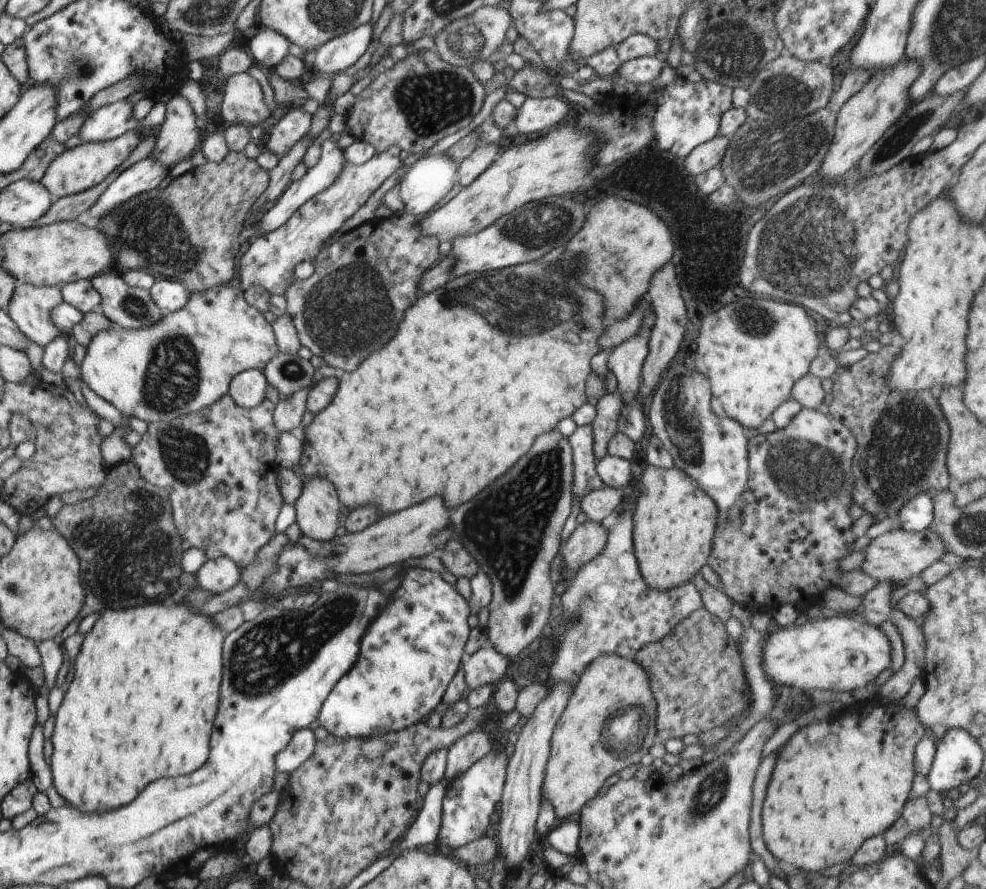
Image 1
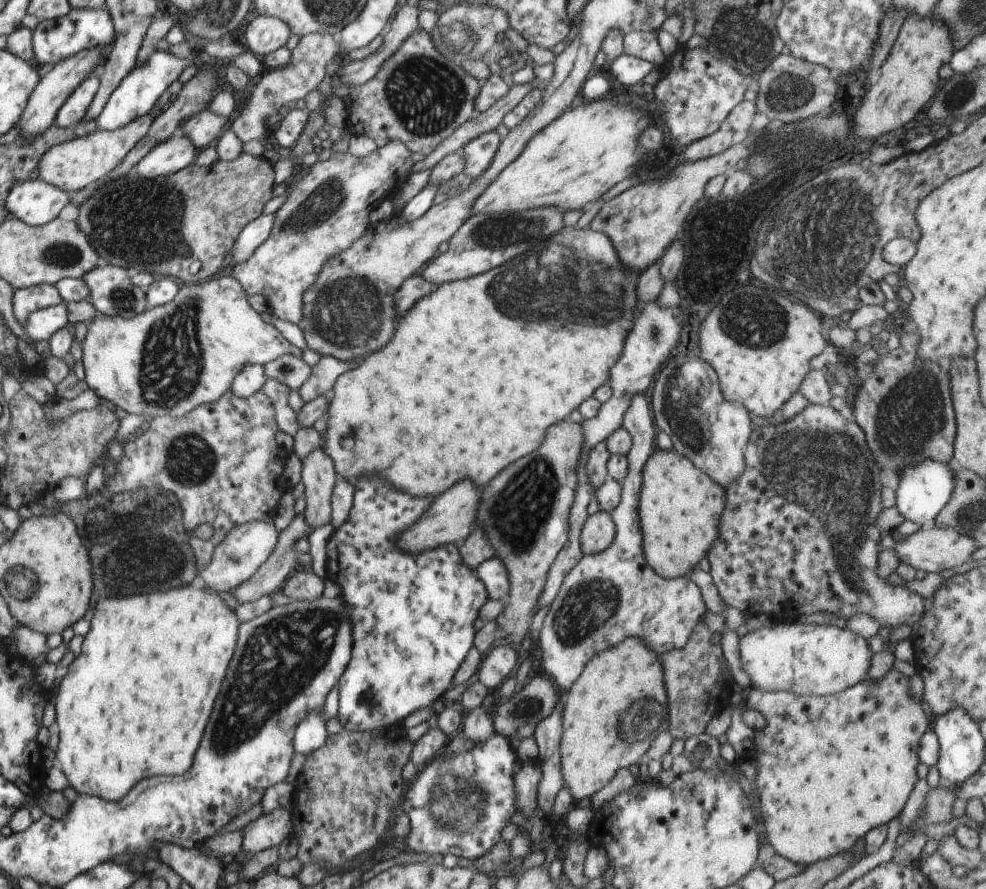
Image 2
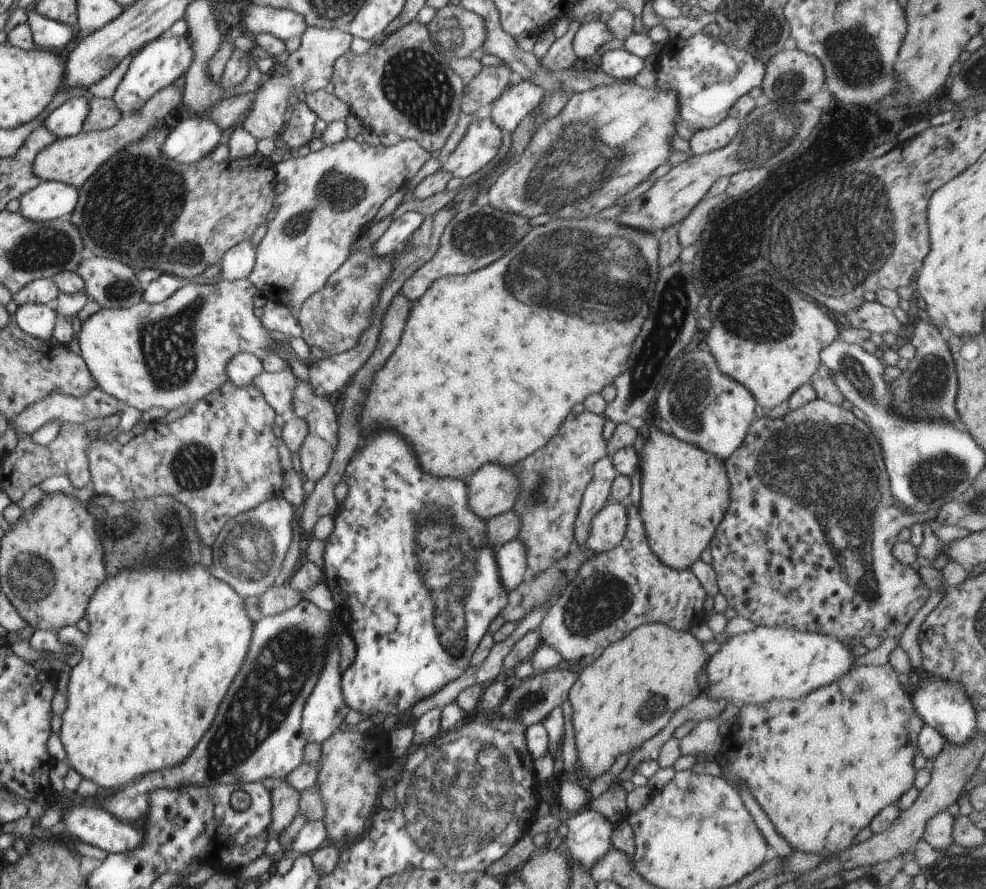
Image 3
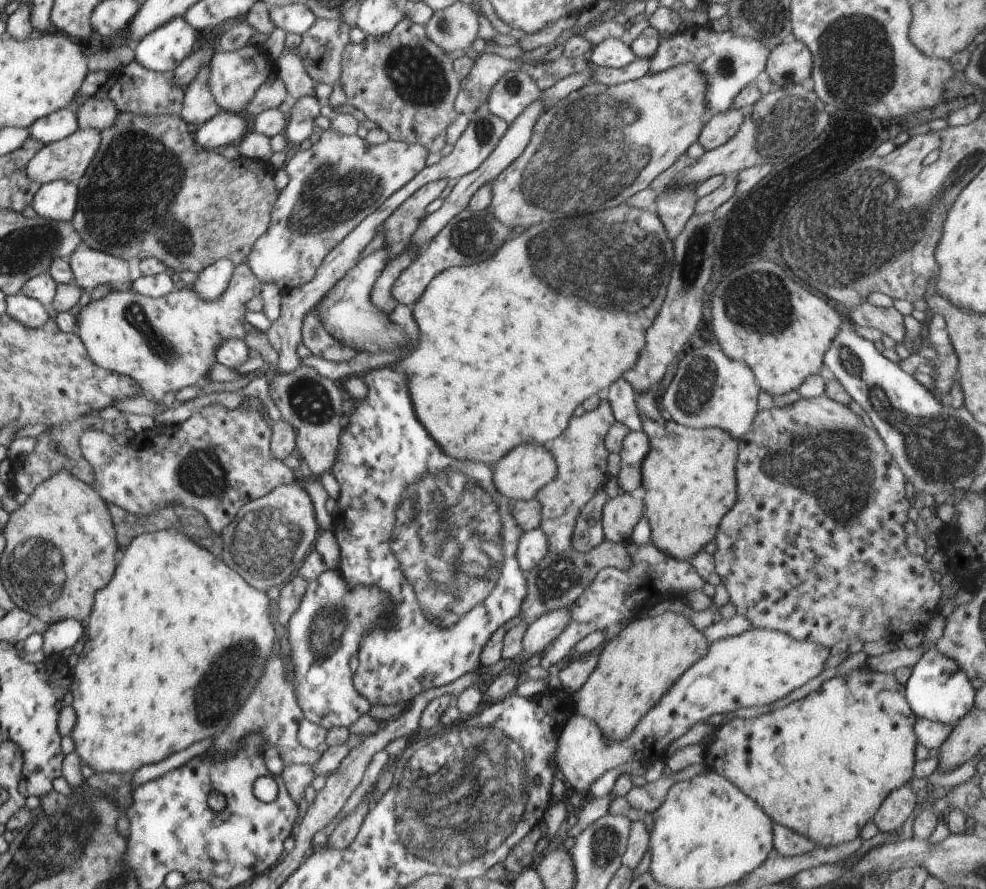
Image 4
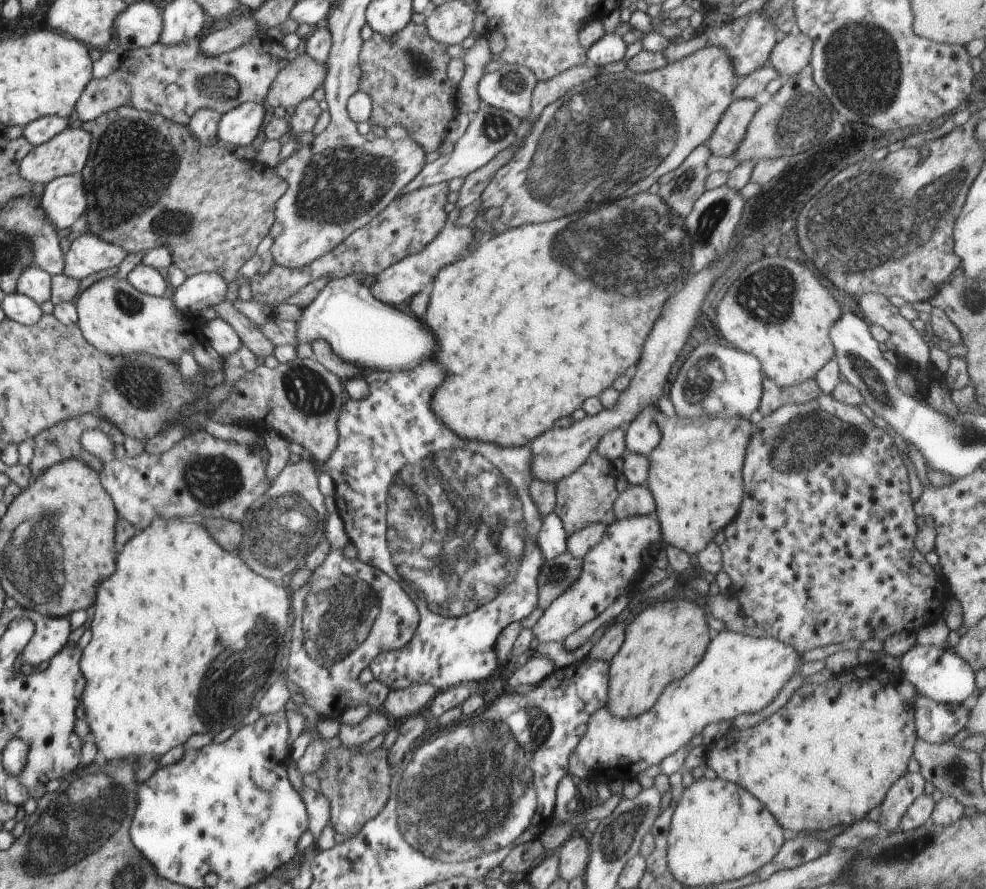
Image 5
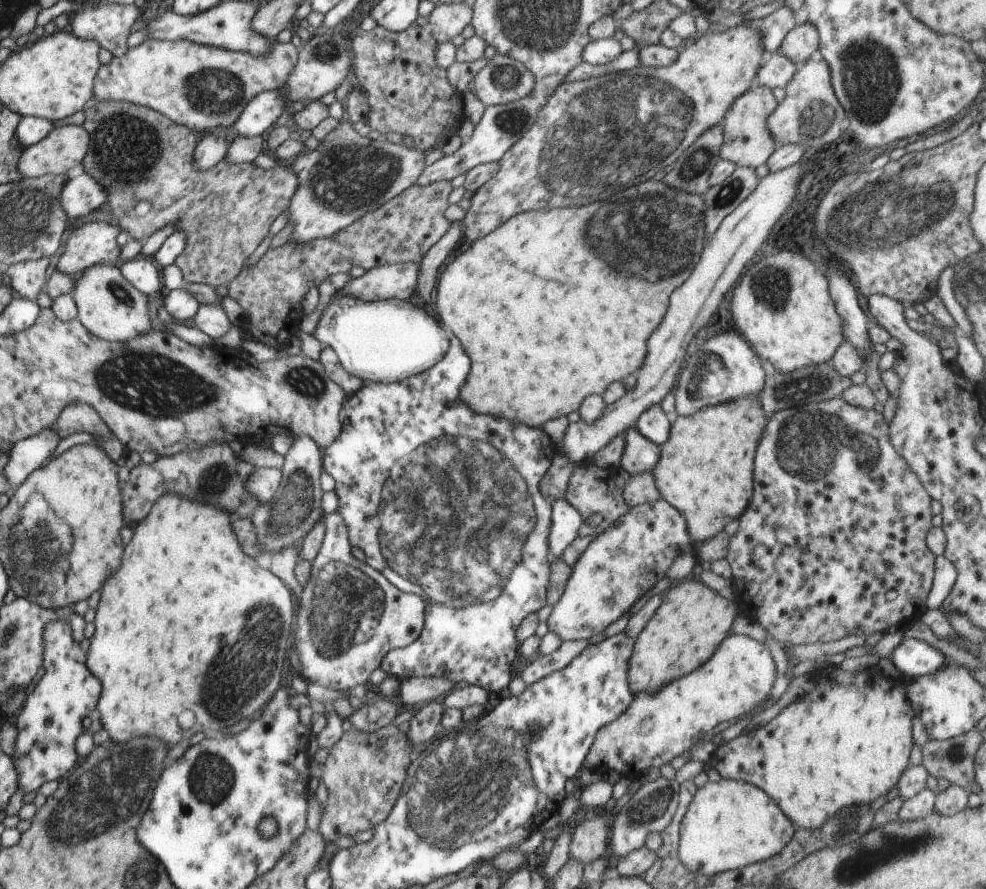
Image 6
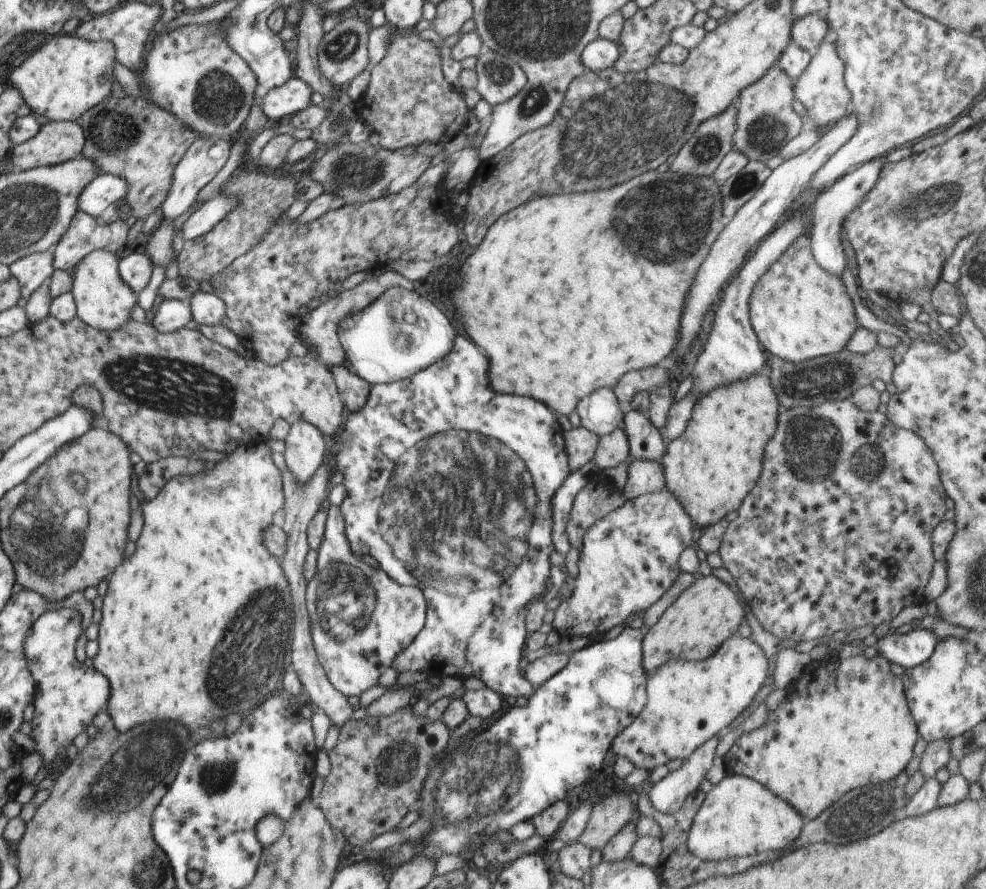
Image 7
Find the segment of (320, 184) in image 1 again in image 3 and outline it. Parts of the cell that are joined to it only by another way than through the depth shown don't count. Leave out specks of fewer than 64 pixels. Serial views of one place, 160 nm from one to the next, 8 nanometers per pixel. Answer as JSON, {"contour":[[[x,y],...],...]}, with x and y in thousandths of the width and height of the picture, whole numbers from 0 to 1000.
{"contour":[[[254,269],[236,277],[224,290],[224,315],[236,316],[249,314],[259,296],[260,278],[256,277]]]}

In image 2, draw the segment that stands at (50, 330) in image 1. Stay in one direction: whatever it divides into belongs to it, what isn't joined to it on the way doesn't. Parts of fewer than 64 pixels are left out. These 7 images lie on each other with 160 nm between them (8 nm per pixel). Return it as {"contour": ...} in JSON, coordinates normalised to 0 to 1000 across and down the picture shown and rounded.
{"contour":[[[42,319],[26,323],[13,331],[13,350],[17,361],[23,367],[26,357],[35,349],[60,343],[65,340],[57,321]]]}

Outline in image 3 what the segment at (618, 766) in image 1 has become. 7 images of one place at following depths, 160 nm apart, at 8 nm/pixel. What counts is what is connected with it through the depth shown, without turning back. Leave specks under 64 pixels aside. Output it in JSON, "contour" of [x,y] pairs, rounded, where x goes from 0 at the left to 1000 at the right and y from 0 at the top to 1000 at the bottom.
{"contour":[[[666,700],[657,701],[646,704],[641,711],[638,711],[633,718],[618,724],[612,732],[611,736],[595,750],[590,751],[586,758],[584,767],[580,771],[577,776],[577,787],[580,793],[580,812],[583,823],[583,837],[585,844],[586,858],[589,859],[591,864],[591,873],[595,873],[599,877],[603,877],[610,871],[613,871],[619,862],[623,858],[625,853],[630,848],[635,848],[642,843],[647,843],[652,835],[655,835],[658,830],[661,830],[664,826],[667,826],[678,812],[680,808],[692,796],[692,794],[698,792],[698,790],[704,787],[705,784],[711,781],[711,775],[708,773],[706,767],[709,757],[714,751],[714,747],[718,744],[720,733],[714,732],[712,722],[706,718],[706,715],[698,710],[691,710],[677,704],[676,702]]]}

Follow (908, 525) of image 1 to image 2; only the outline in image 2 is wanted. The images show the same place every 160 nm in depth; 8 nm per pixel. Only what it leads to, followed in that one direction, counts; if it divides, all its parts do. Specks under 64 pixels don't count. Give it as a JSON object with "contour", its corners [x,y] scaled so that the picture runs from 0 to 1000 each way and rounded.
{"contour":[[[945,516],[923,521],[918,530],[914,531],[911,549],[908,551],[908,569],[919,585],[941,594],[947,591],[952,574],[963,562],[968,549],[969,529],[961,521]]]}

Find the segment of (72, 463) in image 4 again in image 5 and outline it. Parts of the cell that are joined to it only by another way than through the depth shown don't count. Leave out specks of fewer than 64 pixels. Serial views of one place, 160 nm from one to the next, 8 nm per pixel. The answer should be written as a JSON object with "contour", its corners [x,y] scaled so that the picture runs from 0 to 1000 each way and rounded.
{"contour":[[[88,465],[88,466],[78,467],[77,469],[72,470],[72,471],[66,471],[65,474],[62,474],[59,478],[56,478],[55,480],[53,480],[50,484],[47,484],[46,486],[42,487],[40,490],[37,490],[37,493],[34,493],[34,497],[37,497],[37,499],[38,499],[38,504],[37,504],[38,511],[45,511],[45,513],[39,513],[40,519],[32,517],[29,525],[32,529],[33,535],[31,537],[31,541],[27,541],[27,539],[24,539],[24,544],[29,546],[30,542],[33,542],[34,540],[37,540],[37,534],[43,532],[44,530],[47,530],[47,526],[51,526],[51,524],[53,524],[53,522],[58,522],[57,521],[57,511],[61,511],[61,513],[67,513],[67,516],[69,516],[69,513],[75,513],[75,515],[77,515],[77,516],[82,516],[85,521],[88,521],[94,529],[97,529],[99,532],[101,532],[103,530],[103,526],[104,526],[104,519],[101,515],[98,515],[97,513],[94,513],[92,510],[89,510],[83,503],[83,499],[81,498],[81,493],[85,489],[85,486],[87,485],[87,481],[95,483],[95,481],[100,481],[101,479],[117,479],[117,478],[116,477],[110,477],[110,475],[108,475],[108,472],[105,472],[104,469],[99,470],[99,468],[95,468],[95,465],[94,466]]]}

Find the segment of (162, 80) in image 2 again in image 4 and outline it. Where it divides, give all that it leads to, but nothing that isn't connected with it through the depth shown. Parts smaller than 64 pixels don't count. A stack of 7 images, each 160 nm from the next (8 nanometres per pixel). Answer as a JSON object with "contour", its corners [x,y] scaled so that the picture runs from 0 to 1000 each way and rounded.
{"contour":[[[187,19],[174,20],[160,34],[146,40],[135,53],[136,67],[154,81],[175,81],[195,58],[203,38],[189,27]]]}

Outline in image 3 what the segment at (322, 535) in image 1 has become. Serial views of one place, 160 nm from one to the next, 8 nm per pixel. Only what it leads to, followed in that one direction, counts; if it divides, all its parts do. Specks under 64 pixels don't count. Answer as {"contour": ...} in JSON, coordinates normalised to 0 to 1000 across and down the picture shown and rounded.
{"contour":[[[302,427],[296,442],[296,468],[309,472],[312,478],[312,486],[308,497],[303,504],[304,524],[306,533],[311,539],[325,540],[333,531],[340,504],[342,503],[342,475],[344,467],[334,447],[322,444],[314,429]]]}

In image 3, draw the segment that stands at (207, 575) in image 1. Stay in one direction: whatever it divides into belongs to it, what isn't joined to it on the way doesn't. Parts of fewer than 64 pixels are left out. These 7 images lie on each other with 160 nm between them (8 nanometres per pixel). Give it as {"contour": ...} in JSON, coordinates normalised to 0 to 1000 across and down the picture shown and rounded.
{"contour":[[[282,557],[234,583],[215,612],[216,649],[229,654],[245,673],[268,668],[278,658],[284,641],[288,641],[288,627],[296,612],[300,582],[303,578],[299,569]]]}

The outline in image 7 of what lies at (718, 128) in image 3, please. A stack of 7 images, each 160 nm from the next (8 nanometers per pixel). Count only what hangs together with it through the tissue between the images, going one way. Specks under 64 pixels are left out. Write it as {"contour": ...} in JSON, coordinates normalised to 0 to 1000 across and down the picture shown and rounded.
{"contour":[[[787,71],[774,88],[753,101],[746,116],[748,132],[746,148],[742,153],[744,169],[753,171],[759,180],[776,183],[784,175],[791,174],[791,166],[804,156],[814,141],[812,132],[803,121],[803,112],[806,111],[805,94]]]}

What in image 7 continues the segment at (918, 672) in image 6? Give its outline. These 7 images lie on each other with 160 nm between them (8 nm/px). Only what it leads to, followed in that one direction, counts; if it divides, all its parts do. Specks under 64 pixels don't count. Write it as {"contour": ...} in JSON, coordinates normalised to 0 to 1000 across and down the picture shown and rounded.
{"contour":[[[926,704],[905,709],[889,722],[894,738],[918,753],[925,753],[943,740],[952,720],[944,710]]]}

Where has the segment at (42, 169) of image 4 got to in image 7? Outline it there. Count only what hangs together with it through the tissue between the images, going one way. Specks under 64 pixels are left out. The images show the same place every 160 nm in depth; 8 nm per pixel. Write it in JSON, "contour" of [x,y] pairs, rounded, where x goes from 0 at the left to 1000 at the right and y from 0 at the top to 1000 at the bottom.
{"contour":[[[76,136],[47,137],[34,155],[12,169],[10,186],[20,192],[57,187],[83,174],[87,153]]]}

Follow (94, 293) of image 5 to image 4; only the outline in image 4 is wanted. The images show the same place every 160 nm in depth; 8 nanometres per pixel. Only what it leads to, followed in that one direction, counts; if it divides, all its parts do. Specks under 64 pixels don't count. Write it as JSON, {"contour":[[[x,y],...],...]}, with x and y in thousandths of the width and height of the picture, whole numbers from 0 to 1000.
{"contour":[[[252,290],[235,310],[233,321],[227,331],[219,337],[205,337],[195,324],[182,319],[181,323],[164,335],[152,335],[132,326],[116,326],[108,335],[92,337],[85,346],[77,348],[78,378],[91,400],[91,405],[110,418],[128,421],[142,434],[142,445],[148,450],[162,452],[171,441],[181,441],[192,434],[208,432],[211,421],[219,408],[219,391],[233,380],[247,382],[249,373],[246,361],[249,341],[265,331],[264,315],[252,299]]]}

